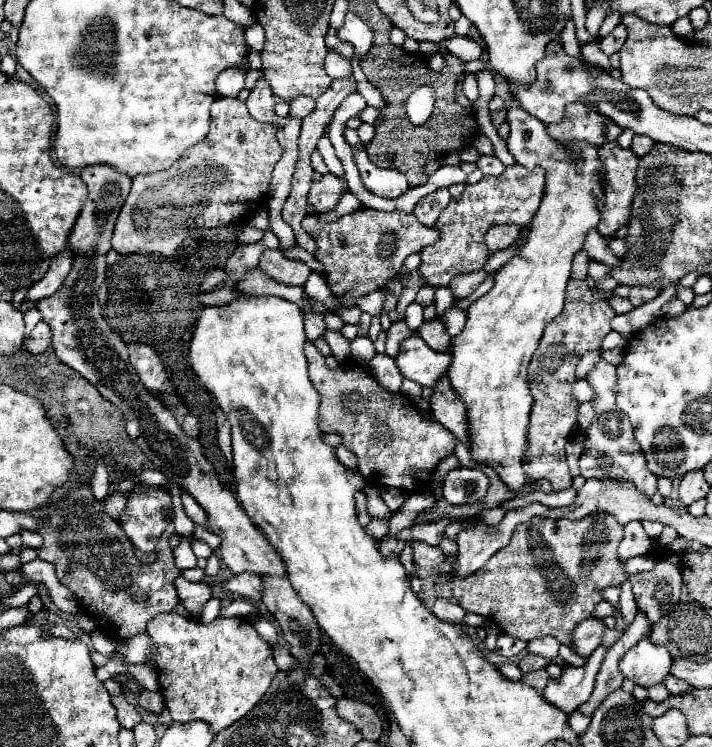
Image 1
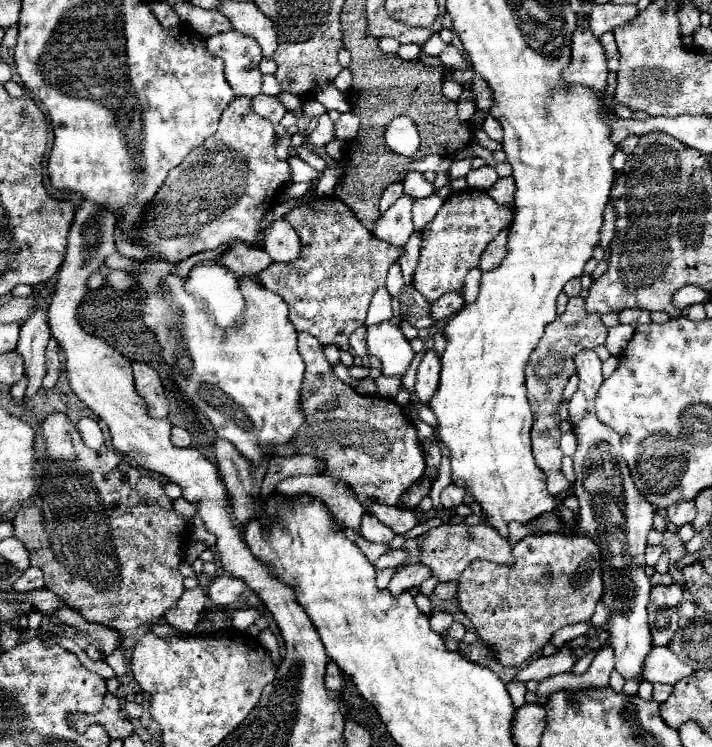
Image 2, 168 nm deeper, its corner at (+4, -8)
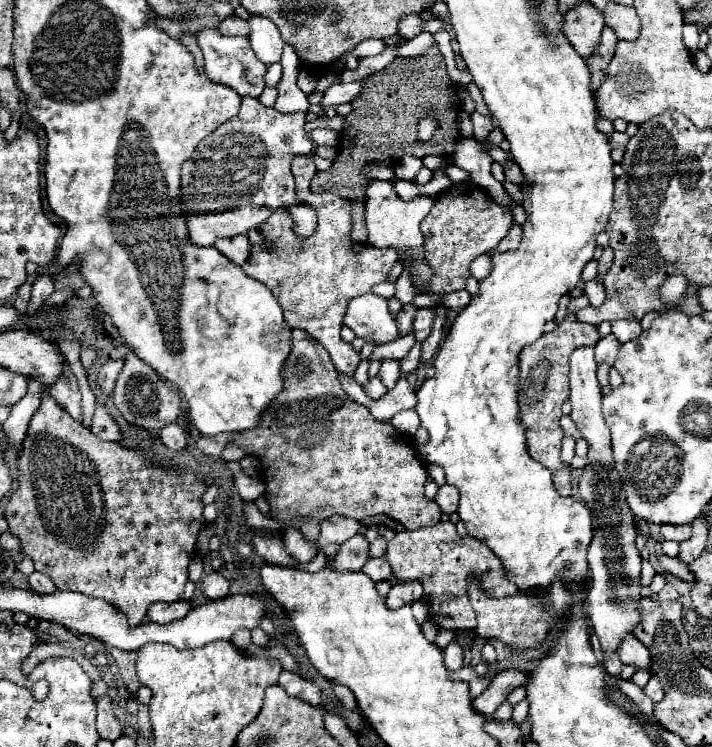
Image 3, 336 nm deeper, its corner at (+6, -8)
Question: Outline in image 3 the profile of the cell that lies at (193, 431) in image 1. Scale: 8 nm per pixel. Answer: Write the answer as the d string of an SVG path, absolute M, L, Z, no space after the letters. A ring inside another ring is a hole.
M169 424L165 426L161 432L159 432L159 438L163 440L163 444L167 448L173 448L173 450L181 450L187 446L187 436L185 436L185 430L179 426L179 424Z

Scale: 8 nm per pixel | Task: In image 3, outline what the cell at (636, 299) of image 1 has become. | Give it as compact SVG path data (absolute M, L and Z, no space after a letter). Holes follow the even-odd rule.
M615 320L613 322L613 334L617 336L617 340L621 344L637 338L641 332L643 330L641 330L641 324L637 320Z

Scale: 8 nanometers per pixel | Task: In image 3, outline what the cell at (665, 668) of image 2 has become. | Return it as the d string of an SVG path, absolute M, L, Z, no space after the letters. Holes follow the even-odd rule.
M627 636L621 642L621 650L619 650L619 658L623 664L631 664L637 670L647 670L651 672L651 654L647 652L645 644L641 644L635 636Z

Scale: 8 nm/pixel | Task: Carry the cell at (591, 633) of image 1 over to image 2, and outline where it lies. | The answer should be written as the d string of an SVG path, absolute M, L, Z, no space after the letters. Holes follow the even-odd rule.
M563 648L559 650L557 654L553 656L541 656L537 660L533 660L529 666L521 668L517 674L515 674L515 682L529 682L529 680L535 680L535 682L541 682L543 678L549 678L549 676L555 676L555 674L563 674L563 672L571 672L573 664L575 664L575 656L571 654L569 648Z

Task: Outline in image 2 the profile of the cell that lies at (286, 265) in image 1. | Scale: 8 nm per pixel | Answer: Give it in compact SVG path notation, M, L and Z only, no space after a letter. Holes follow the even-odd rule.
M235 242L217 258L217 264L229 268L237 278L255 276L263 268L267 268L271 262L273 260L269 258L269 254L263 248L243 244L243 242Z

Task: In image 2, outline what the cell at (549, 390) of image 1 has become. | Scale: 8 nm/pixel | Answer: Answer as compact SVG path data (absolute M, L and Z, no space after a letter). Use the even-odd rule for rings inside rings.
M579 296L569 298L565 314L557 316L555 322L551 322L545 328L545 334L543 334L539 346L535 348L535 352L531 354L531 358L525 366L527 398L529 398L531 408L535 412L533 432L531 432L533 456L535 456L537 466L545 472L547 488L553 496L571 488L569 480L561 472L563 452L559 450L559 440L561 440L559 422L561 420L559 420L557 410L559 410L559 404L561 404L563 388L565 388L567 380L575 374L575 362L573 362L575 354L579 354L581 350L593 350L595 346L603 344L605 338L607 338L607 328L601 324L601 316L599 314L589 314L585 310L585 300L583 298L579 298Z

